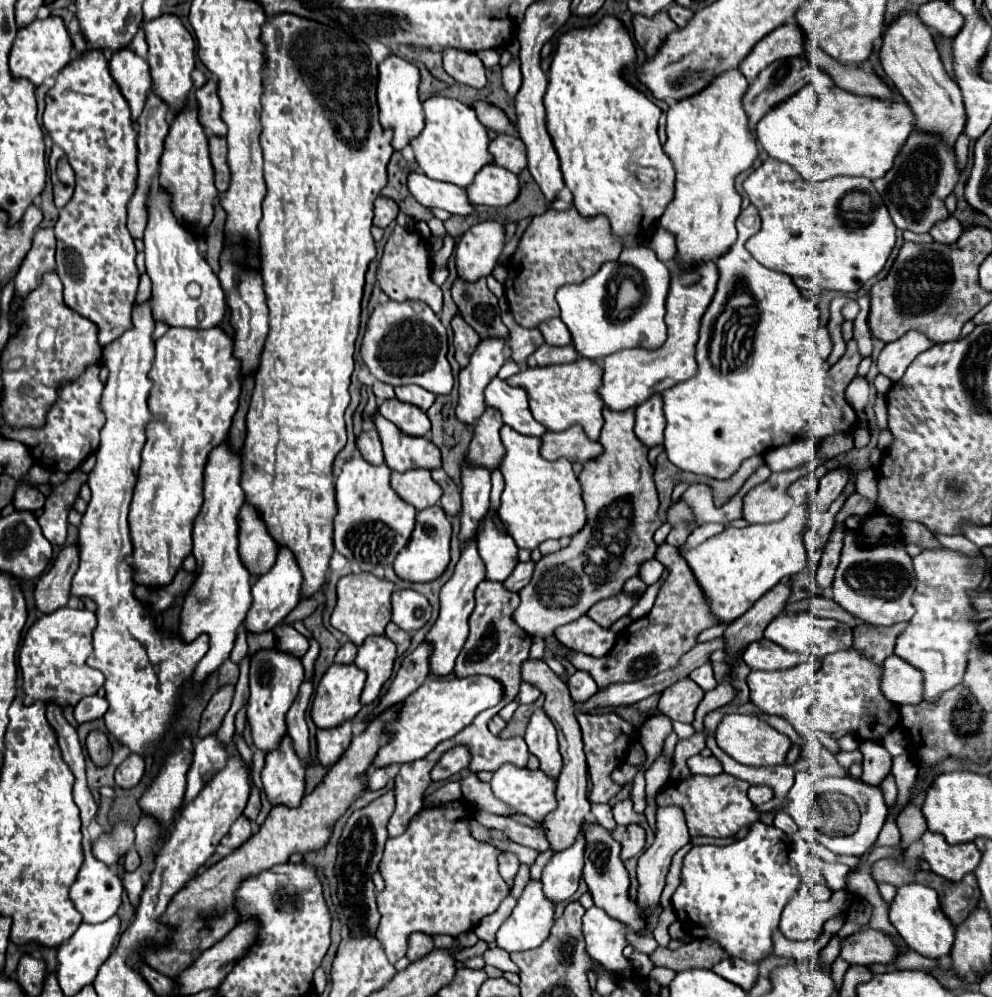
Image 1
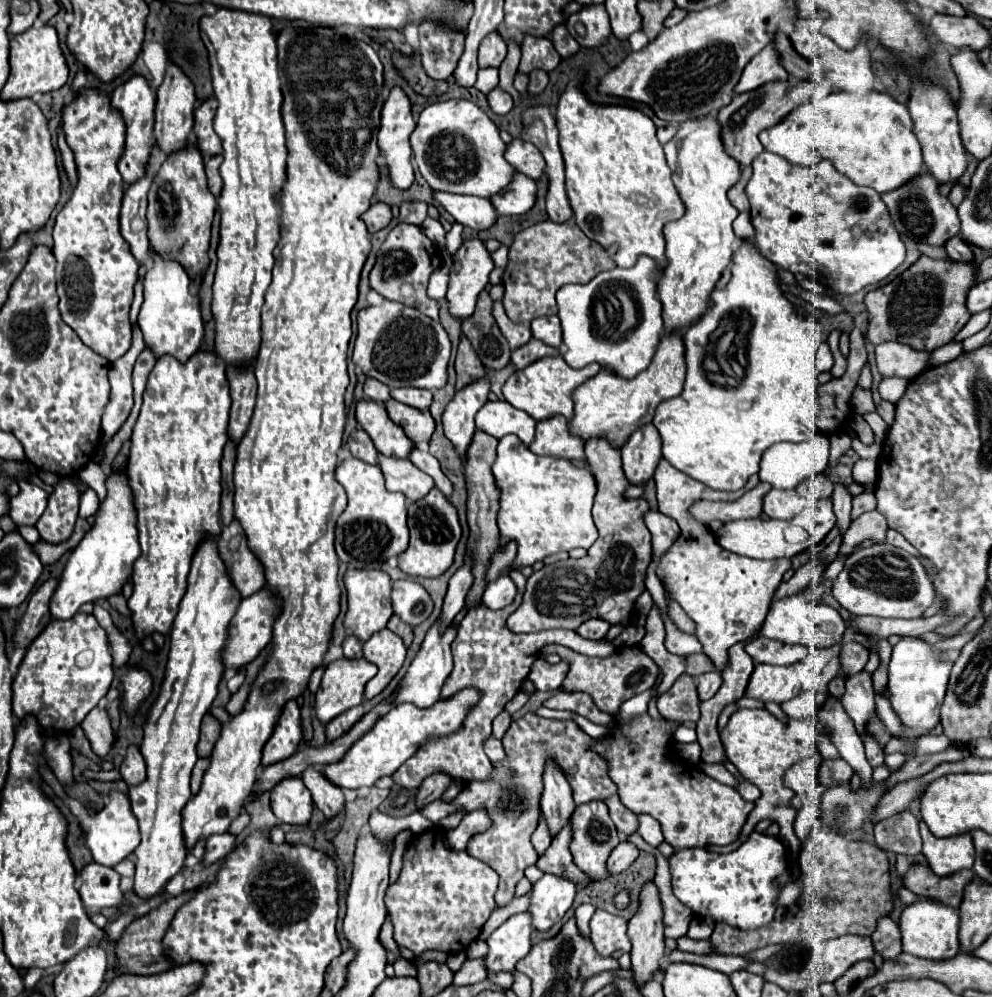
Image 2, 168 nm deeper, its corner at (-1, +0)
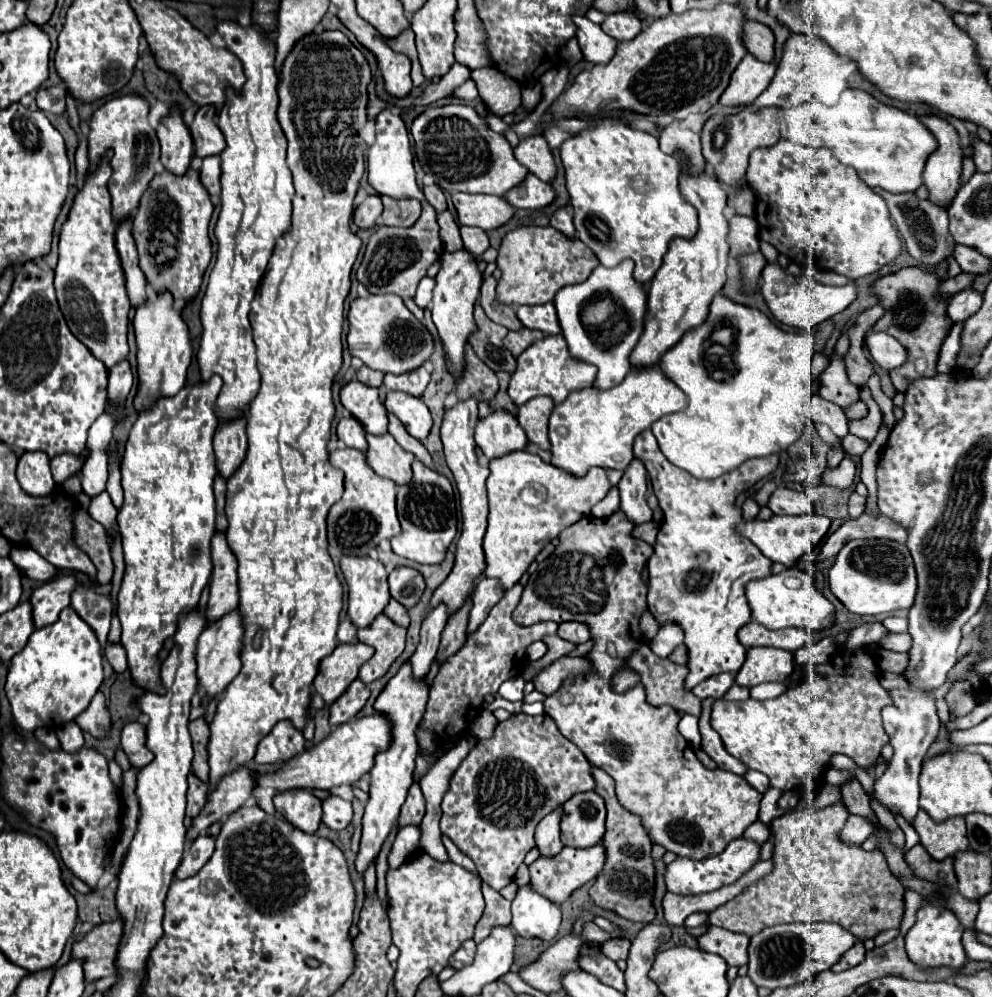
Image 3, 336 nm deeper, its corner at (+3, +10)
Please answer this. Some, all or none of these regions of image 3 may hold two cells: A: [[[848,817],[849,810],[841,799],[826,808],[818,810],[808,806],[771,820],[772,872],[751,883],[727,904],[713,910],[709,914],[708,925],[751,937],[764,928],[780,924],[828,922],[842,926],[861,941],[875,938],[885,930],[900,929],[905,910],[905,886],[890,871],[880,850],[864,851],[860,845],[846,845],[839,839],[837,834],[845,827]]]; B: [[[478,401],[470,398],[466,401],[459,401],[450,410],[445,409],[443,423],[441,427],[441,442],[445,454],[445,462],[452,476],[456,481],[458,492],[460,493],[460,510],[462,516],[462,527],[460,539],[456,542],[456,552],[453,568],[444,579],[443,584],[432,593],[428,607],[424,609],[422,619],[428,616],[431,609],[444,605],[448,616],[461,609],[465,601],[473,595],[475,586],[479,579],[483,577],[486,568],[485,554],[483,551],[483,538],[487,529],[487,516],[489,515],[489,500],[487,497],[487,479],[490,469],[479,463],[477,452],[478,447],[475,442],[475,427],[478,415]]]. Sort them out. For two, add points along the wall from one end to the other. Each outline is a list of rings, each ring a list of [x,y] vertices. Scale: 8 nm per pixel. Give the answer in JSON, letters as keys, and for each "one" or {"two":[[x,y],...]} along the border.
{"A":"one","B":"one"}

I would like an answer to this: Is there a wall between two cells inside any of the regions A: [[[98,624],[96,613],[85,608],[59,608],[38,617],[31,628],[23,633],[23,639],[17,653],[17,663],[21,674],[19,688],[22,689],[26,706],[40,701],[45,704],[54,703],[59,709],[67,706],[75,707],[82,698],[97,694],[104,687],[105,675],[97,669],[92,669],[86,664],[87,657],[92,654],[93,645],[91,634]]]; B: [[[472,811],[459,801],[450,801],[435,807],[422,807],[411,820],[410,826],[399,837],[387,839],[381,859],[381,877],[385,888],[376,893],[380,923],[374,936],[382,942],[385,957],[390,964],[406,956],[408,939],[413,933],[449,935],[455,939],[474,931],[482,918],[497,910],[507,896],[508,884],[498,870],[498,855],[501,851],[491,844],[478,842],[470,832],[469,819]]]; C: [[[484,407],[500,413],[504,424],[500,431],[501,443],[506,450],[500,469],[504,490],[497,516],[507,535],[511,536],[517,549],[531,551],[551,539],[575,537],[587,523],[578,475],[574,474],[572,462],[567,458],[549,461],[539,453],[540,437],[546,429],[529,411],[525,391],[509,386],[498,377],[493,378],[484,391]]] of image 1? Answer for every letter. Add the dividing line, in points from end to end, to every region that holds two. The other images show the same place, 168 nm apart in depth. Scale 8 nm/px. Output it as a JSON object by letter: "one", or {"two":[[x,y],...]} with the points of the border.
{"A":"one","B":"one","C":{"two":[[504,425],[506,424],[525,435],[539,437]]}}

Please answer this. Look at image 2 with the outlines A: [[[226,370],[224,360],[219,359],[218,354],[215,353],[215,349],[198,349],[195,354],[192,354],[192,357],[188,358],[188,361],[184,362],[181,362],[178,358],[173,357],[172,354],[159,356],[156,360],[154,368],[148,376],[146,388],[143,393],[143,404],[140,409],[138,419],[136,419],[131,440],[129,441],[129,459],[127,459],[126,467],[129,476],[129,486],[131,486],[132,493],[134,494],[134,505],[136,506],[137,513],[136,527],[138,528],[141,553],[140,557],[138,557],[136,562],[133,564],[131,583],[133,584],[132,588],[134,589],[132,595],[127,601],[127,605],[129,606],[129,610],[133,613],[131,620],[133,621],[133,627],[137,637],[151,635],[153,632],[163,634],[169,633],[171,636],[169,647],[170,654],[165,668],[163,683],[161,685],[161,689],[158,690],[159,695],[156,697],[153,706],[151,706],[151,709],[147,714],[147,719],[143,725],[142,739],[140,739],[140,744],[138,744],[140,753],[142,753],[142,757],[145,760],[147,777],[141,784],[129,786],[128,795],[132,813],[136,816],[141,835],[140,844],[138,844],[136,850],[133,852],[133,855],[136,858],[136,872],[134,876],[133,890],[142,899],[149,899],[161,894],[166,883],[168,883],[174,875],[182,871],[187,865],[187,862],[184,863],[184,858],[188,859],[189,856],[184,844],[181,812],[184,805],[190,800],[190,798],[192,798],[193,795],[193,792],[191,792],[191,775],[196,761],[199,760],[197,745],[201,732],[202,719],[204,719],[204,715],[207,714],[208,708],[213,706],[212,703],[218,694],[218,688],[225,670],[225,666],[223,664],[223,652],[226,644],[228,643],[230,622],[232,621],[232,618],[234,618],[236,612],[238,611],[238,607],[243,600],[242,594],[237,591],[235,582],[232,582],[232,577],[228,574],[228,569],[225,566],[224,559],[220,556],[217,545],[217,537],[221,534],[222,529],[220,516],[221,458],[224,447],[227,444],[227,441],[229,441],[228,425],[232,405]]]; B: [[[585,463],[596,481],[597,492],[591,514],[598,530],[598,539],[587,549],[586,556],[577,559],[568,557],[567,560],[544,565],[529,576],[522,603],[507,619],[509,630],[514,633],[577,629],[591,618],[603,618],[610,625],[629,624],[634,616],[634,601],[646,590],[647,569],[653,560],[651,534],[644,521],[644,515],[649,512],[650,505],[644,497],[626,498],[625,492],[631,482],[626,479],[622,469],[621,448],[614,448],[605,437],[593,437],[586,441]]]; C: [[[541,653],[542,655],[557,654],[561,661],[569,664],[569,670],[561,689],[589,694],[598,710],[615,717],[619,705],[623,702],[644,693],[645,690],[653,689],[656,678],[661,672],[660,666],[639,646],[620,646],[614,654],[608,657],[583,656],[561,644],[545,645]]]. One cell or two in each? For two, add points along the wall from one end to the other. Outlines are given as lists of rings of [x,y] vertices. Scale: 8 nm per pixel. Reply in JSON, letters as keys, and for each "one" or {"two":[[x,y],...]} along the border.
{"A":{"two":[[216,537],[207,532],[194,550],[186,578],[186,588],[169,632]]},"B":"one","C":"one"}

